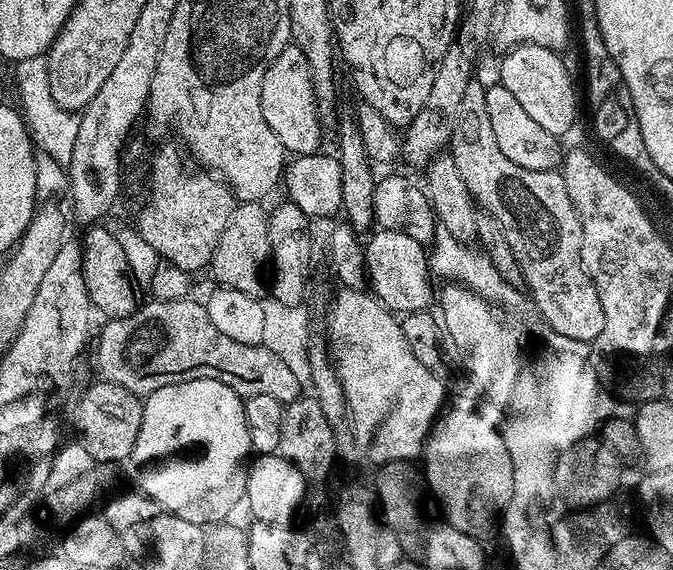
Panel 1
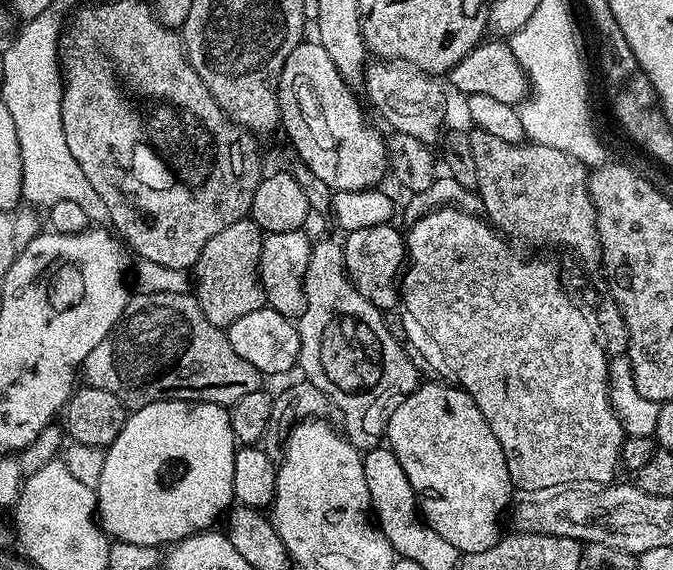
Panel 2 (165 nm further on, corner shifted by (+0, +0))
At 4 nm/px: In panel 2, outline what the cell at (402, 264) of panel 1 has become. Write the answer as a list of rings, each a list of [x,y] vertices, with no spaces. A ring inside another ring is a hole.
[[[389,222],[382,226],[366,226],[366,230],[354,230],[343,237],[344,269],[355,288],[381,310],[397,307],[398,281],[406,264],[406,236]]]

